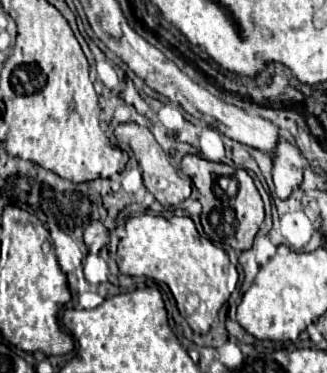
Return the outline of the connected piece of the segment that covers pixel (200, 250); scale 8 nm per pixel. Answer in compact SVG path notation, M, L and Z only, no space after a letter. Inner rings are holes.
M145 213L131 217L125 231L127 235L119 241L117 249L119 271L123 275L143 275L167 283L177 301L179 313L187 319L193 333L205 335L216 321L221 305L237 287L239 275L227 253L207 237L201 237L189 217L165 219L161 215Z

